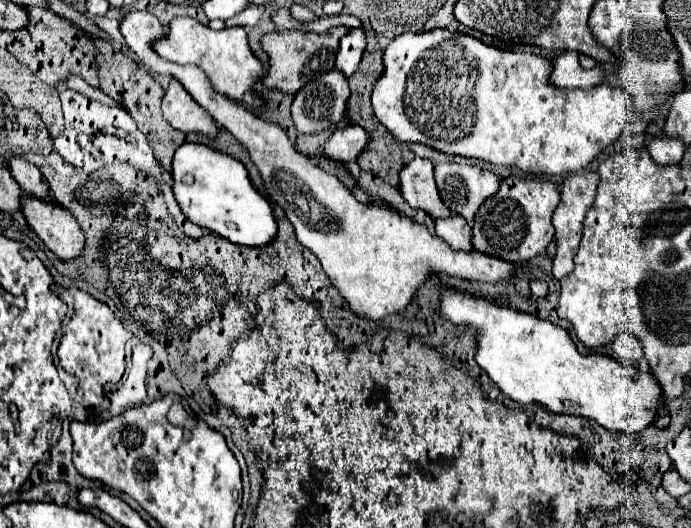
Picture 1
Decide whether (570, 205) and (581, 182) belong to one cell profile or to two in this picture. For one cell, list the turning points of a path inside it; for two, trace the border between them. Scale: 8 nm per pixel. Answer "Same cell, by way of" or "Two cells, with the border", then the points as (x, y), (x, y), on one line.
Same cell, by way of (571, 194), (573, 184)

